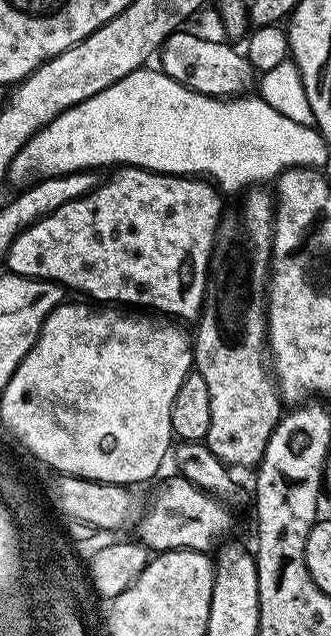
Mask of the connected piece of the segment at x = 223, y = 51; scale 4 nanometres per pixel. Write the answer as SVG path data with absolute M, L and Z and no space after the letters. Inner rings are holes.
M180 29L173 32L164 41L158 52L158 66L173 81L185 85L202 95L218 95L220 97L235 97L247 87L251 75L253 79L253 68L247 61L247 56L238 46L230 42L218 43L215 39L202 39L194 35L188 29Z

